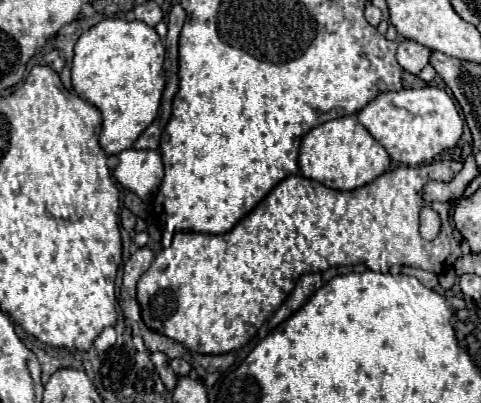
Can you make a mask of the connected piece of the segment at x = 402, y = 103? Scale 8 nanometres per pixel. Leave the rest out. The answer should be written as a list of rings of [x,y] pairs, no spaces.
[[[434,86],[384,92],[360,110],[358,122],[386,148],[392,160],[406,166],[430,164],[440,152],[456,148],[462,138],[462,120],[452,98]]]

